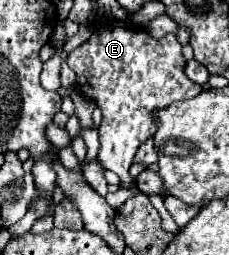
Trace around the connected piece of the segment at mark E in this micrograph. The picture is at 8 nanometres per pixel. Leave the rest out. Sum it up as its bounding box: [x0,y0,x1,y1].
[66,26,202,188]

